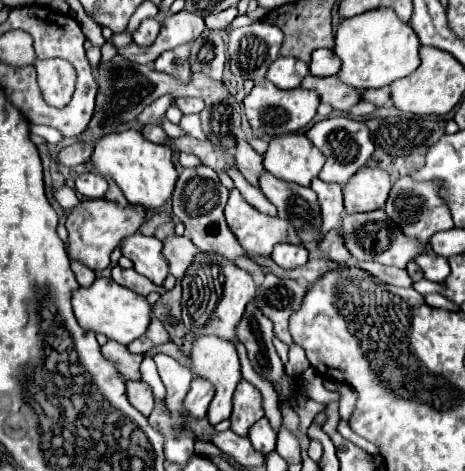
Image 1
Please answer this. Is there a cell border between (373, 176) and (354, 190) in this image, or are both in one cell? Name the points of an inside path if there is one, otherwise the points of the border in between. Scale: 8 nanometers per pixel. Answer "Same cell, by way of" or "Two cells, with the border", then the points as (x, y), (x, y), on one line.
Same cell, by way of (364, 182)

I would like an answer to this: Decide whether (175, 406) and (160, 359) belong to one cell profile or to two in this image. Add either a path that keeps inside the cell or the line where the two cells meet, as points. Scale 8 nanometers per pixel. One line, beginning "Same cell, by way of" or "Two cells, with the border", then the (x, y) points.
Same cell, by way of (178, 395)

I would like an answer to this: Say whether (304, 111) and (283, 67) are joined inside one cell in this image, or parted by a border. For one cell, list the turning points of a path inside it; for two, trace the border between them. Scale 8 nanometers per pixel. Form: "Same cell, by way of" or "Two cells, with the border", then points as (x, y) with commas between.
Two cells, with the border (265, 79), (272, 82), (272, 84), (274, 84), (276, 88), (280, 88), (280, 90), (293, 90), (300, 87)

